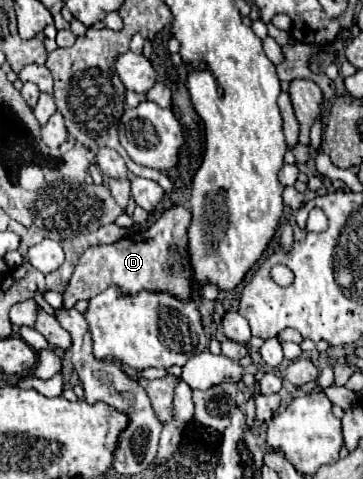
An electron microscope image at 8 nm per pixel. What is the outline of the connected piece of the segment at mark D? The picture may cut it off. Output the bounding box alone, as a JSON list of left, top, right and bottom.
[63,206,191,308]

